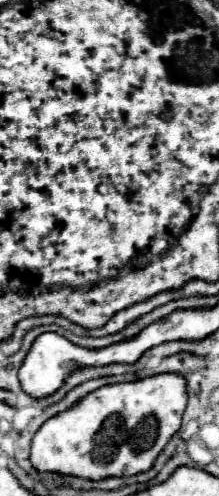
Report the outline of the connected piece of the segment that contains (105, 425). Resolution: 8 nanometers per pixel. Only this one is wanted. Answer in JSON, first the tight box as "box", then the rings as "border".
{"box":[30,373,186,479],"border":[[[158,373],[132,383],[104,385],[42,423],[32,439],[30,461],[38,471],[56,471],[84,479],[148,471],[170,437],[180,429],[186,403],[186,379],[180,373]]]}

